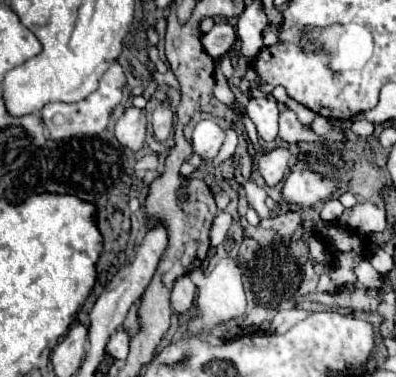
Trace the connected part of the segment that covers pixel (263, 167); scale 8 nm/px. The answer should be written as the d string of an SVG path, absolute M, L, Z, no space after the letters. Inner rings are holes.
M275 147L261 155L257 167L267 185L277 185L285 177L289 169L289 155L291 151L287 147Z

